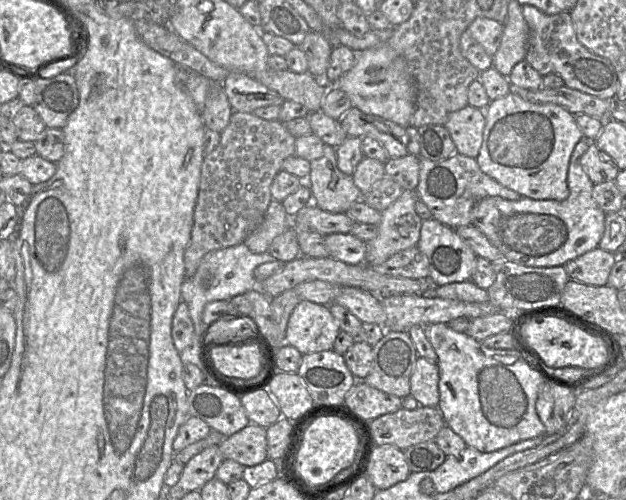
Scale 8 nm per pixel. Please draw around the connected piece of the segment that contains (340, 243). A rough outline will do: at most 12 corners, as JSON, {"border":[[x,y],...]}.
{"border":[[351,233],[325,235],[329,257],[363,264],[366,242]]}

